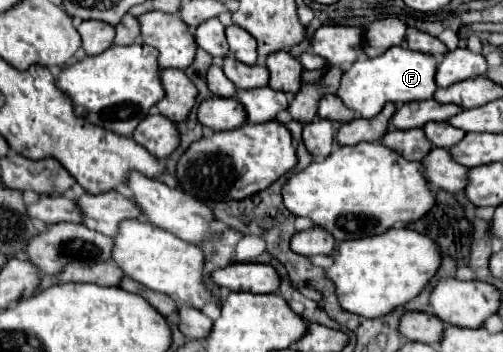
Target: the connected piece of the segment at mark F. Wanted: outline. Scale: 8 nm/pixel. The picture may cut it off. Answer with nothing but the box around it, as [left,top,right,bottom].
[337,46,437,118]

